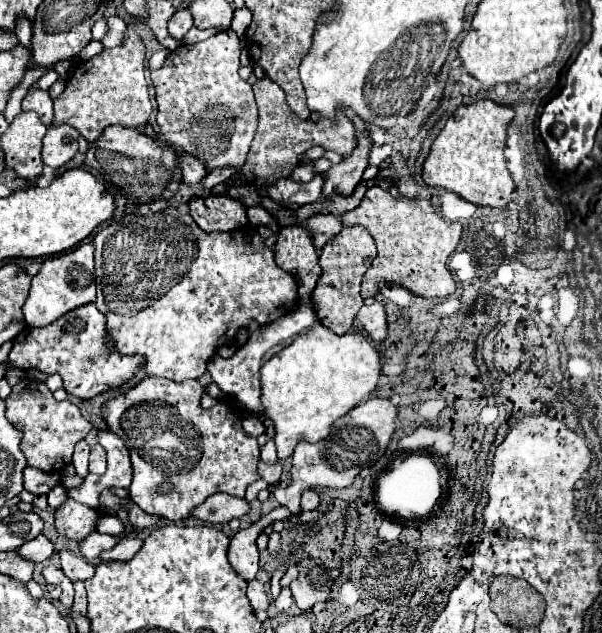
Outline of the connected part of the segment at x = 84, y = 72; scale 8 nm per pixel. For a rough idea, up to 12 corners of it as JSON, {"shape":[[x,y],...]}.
{"shape":[[145,44],[75,64],[55,98],[53,126],[95,142],[107,126],[151,114]]}

